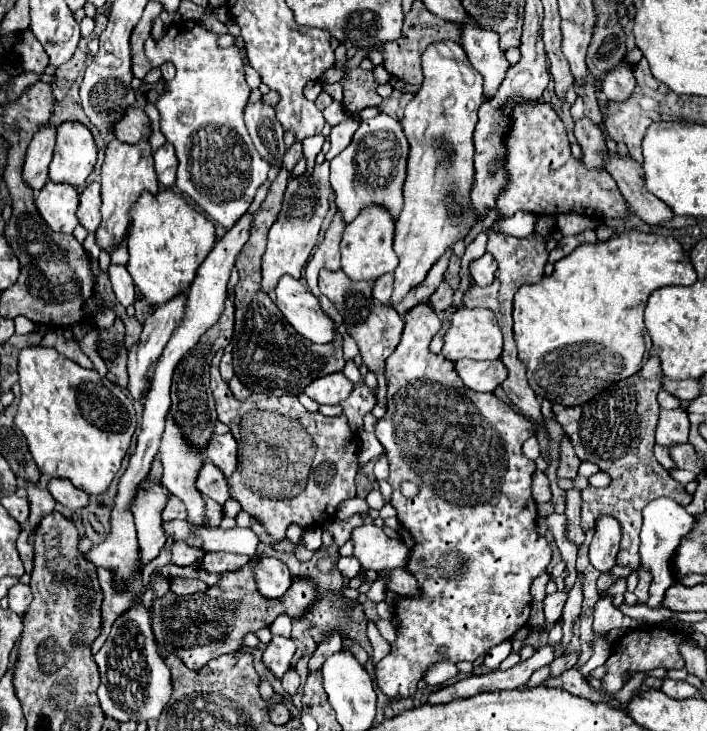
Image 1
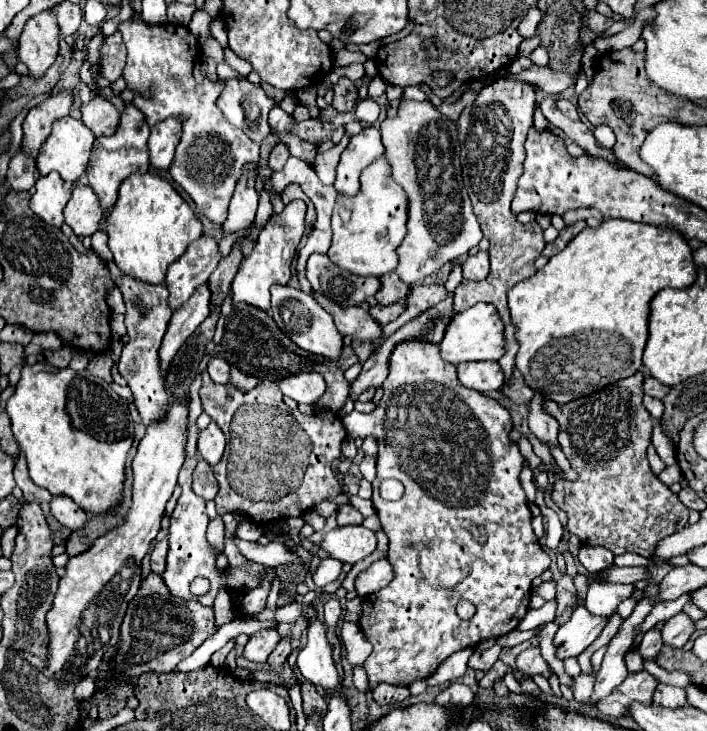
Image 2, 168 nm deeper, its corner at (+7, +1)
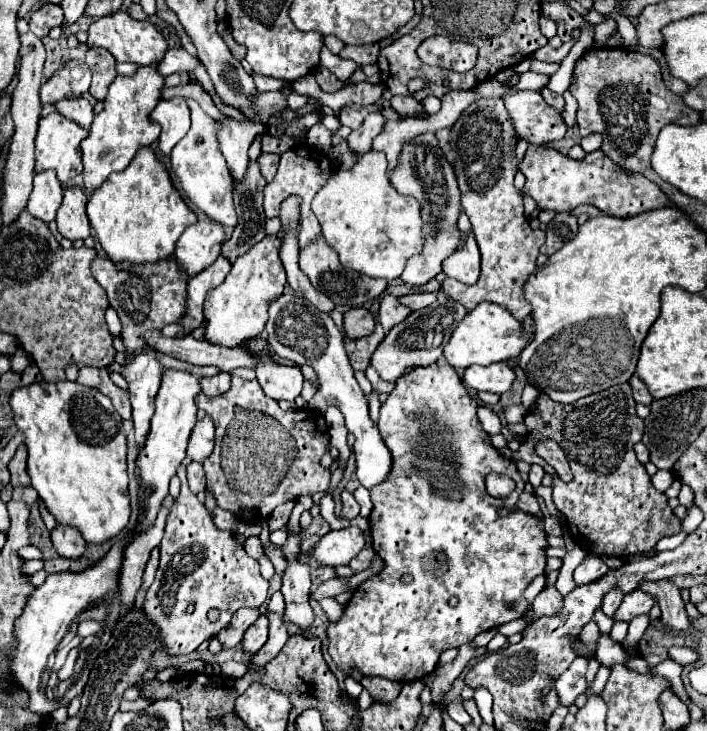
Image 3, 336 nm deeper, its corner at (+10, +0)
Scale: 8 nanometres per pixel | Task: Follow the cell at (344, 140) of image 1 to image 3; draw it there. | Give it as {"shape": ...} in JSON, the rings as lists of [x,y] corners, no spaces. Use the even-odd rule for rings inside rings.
{"shape":[[[342,107],[340,111],[338,111],[338,119],[340,119],[340,123],[342,125],[346,125],[346,127],[350,127],[350,129],[358,129],[360,125],[362,125],[362,113],[358,111],[358,109],[354,109],[354,107]]]}

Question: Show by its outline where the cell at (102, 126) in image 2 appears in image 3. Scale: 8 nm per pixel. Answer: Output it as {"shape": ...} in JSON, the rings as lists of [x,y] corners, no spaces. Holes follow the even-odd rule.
{"shape":[[[72,97],[72,99],[58,101],[54,107],[56,107],[64,117],[68,117],[70,121],[76,121],[76,123],[82,125],[84,129],[90,129],[92,119],[94,119],[94,111],[92,111],[92,105],[90,105],[88,99],[84,99],[84,97]]]}

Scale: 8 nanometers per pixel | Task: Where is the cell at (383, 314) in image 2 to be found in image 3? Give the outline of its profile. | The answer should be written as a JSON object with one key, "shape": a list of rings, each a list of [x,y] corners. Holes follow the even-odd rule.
{"shape":[[[350,309],[344,313],[344,337],[360,339],[374,331],[374,317],[368,309]]]}

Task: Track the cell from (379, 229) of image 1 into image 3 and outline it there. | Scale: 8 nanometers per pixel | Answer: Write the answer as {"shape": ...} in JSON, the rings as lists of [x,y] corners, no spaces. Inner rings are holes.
{"shape":[[[370,151],[358,155],[354,167],[336,171],[312,199],[312,211],[320,221],[322,235],[346,269],[368,277],[394,281],[402,275],[406,261],[424,245],[420,203],[400,195],[386,175],[386,155]]]}

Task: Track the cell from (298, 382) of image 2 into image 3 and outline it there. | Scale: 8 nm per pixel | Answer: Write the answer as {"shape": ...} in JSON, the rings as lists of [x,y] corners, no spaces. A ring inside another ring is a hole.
{"shape":[[[262,361],[256,367],[256,379],[264,393],[272,399],[294,401],[302,391],[302,371],[294,365],[278,365],[272,361]]]}

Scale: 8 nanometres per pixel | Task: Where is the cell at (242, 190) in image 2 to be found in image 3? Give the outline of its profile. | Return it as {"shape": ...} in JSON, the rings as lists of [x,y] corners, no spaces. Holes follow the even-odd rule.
{"shape":[[[220,119],[220,129],[216,133],[222,155],[226,157],[232,177],[242,179],[248,167],[248,147],[254,137],[262,131],[258,121],[238,121],[238,119]]]}

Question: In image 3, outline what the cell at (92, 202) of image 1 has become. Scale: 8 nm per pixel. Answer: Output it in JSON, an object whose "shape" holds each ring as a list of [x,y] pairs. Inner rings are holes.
{"shape":[[[68,187],[64,191],[64,201],[58,209],[58,231],[62,237],[76,241],[90,237],[90,221],[86,217],[86,193],[80,187]]]}

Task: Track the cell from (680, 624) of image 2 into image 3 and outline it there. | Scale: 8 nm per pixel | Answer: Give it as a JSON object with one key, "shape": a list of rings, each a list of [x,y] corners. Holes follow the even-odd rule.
{"shape":[[[660,579],[660,581],[646,581],[640,585],[640,589],[652,593],[660,601],[660,611],[662,611],[662,623],[672,627],[672,629],[688,629],[690,619],[684,609],[684,599],[680,595],[680,589],[674,581],[670,579]]]}

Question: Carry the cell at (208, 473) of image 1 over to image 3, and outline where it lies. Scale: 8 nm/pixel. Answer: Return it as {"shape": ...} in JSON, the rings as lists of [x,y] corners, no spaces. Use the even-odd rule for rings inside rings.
{"shape":[[[190,463],[190,465],[186,467],[186,473],[188,473],[188,485],[190,485],[192,493],[204,491],[204,487],[206,487],[206,477],[204,477],[202,463]]]}

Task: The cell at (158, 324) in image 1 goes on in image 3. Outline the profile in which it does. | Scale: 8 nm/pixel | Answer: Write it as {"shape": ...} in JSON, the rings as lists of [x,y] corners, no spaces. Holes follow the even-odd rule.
{"shape":[[[198,219],[180,235],[174,257],[192,277],[218,259],[224,241],[226,233],[220,223],[214,223],[210,219]]]}

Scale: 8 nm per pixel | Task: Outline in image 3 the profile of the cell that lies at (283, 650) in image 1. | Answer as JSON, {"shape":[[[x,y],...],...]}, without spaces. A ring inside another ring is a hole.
{"shape":[[[262,613],[262,615],[258,617],[258,621],[256,621],[252,627],[248,627],[248,631],[244,633],[242,647],[244,647],[244,651],[248,651],[248,653],[256,653],[256,651],[266,643],[266,639],[268,639],[268,619],[266,619],[266,615]]]}

